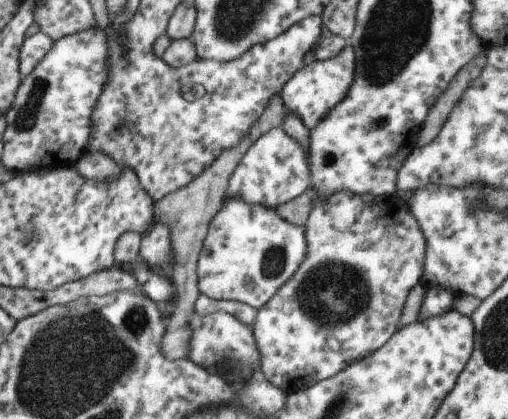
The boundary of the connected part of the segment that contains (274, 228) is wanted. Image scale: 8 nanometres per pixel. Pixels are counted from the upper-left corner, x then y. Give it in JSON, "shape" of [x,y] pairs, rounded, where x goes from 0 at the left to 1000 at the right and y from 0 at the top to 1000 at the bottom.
{"shape":[[[447,470],[413,530],[404,585],[390,616],[390,685],[423,716],[486,723],[510,737],[583,652],[604,606],[600,542],[561,525],[539,496],[486,482],[478,470]]]}

